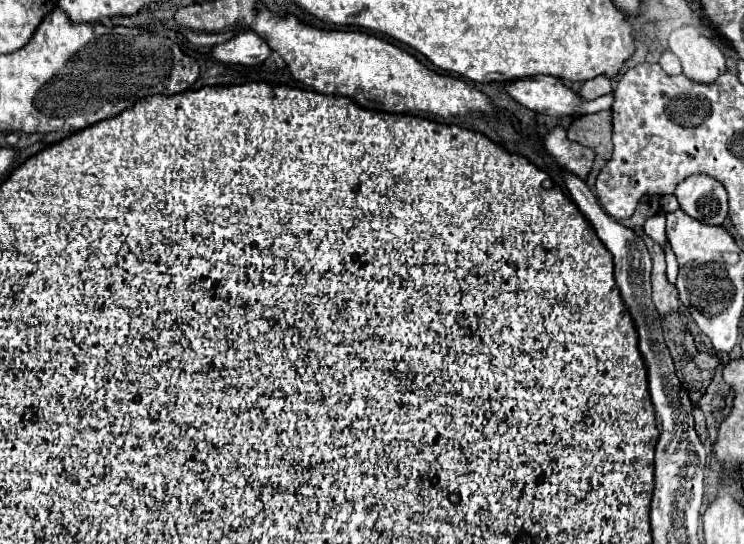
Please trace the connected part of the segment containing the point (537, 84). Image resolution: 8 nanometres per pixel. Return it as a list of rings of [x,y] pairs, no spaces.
[[[533,76],[505,84],[505,90],[513,100],[527,106],[529,110],[551,114],[557,118],[577,116],[577,114],[595,114],[601,110],[611,110],[613,94],[599,96],[593,102],[583,102],[577,92],[561,84],[553,76]]]

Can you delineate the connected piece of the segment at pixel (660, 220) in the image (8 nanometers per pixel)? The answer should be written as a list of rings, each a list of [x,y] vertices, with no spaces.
[[[659,212],[659,214],[651,216],[651,218],[647,218],[645,224],[643,224],[643,232],[653,242],[657,242],[661,248],[665,248],[665,242],[667,242],[667,236],[665,236],[665,214]]]

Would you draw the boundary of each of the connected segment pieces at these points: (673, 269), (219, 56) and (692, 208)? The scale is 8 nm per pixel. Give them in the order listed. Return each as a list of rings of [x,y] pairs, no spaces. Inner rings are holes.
[[[667,244],[667,250],[665,250],[665,256],[667,256],[667,278],[675,286],[675,280],[677,280],[677,260],[675,260],[675,254],[673,254],[669,244]]]
[[[239,32],[235,38],[213,46],[213,58],[223,64],[257,66],[263,64],[271,54],[271,48],[255,32]]]
[[[707,174],[687,176],[675,188],[675,198],[683,212],[709,226],[721,226],[727,218],[727,192],[723,184]]]

